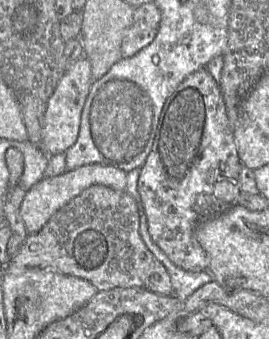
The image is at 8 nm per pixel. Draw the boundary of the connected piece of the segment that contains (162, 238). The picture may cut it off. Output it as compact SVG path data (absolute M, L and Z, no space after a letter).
M203 67L186 77L167 98L151 151L138 179L138 191L147 215L150 235L174 264L192 272L208 269L208 255L198 242L195 231L200 223L238 205L241 194L238 178L242 166L219 83Z

